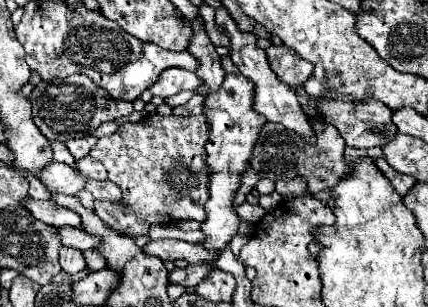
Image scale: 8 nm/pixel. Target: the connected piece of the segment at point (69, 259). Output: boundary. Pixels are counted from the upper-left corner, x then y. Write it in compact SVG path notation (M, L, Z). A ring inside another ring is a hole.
M63 247L61 255L59 255L59 265L65 273L81 273L87 269L87 263L83 259L83 253L79 249L71 249L71 247Z

